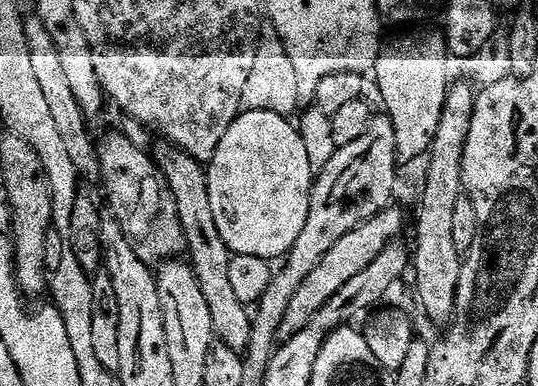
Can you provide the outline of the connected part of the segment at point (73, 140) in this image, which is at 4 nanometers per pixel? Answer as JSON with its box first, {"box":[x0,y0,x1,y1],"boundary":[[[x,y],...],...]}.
{"box":[24,16,102,185],"boundary":[[[37,16],[28,17],[24,21],[24,30],[26,43],[29,44],[29,52],[32,57],[33,72],[36,73],[37,80],[40,81],[41,90],[45,95],[45,100],[48,101],[49,112],[52,113],[53,121],[59,129],[61,140],[64,141],[68,155],[72,157],[73,166],[86,185],[100,185],[102,178],[100,176],[98,149],[89,132],[89,120],[81,112],[80,104],[77,103],[77,98],[73,94],[73,88],[70,87],[69,79],[66,78],[57,46]]]}

